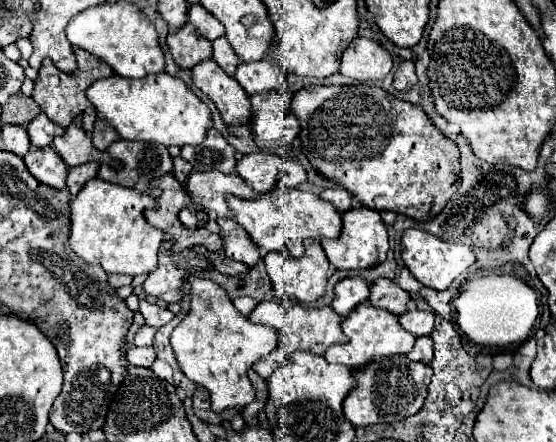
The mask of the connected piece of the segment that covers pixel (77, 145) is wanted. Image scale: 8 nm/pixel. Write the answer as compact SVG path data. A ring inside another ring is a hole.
M70 124L64 132L64 136L58 136L52 144L52 148L62 156L62 160L72 168L86 162L108 162L108 152L96 150L92 140L86 136L86 132L78 124Z

